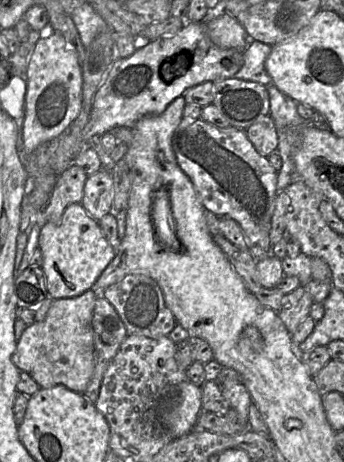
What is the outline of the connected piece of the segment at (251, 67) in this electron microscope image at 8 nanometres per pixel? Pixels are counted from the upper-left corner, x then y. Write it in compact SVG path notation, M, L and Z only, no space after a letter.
M248 35L248 46L244 51L244 63L235 78L257 82L267 88L272 79L267 73L265 62L272 51L272 46L256 41Z

